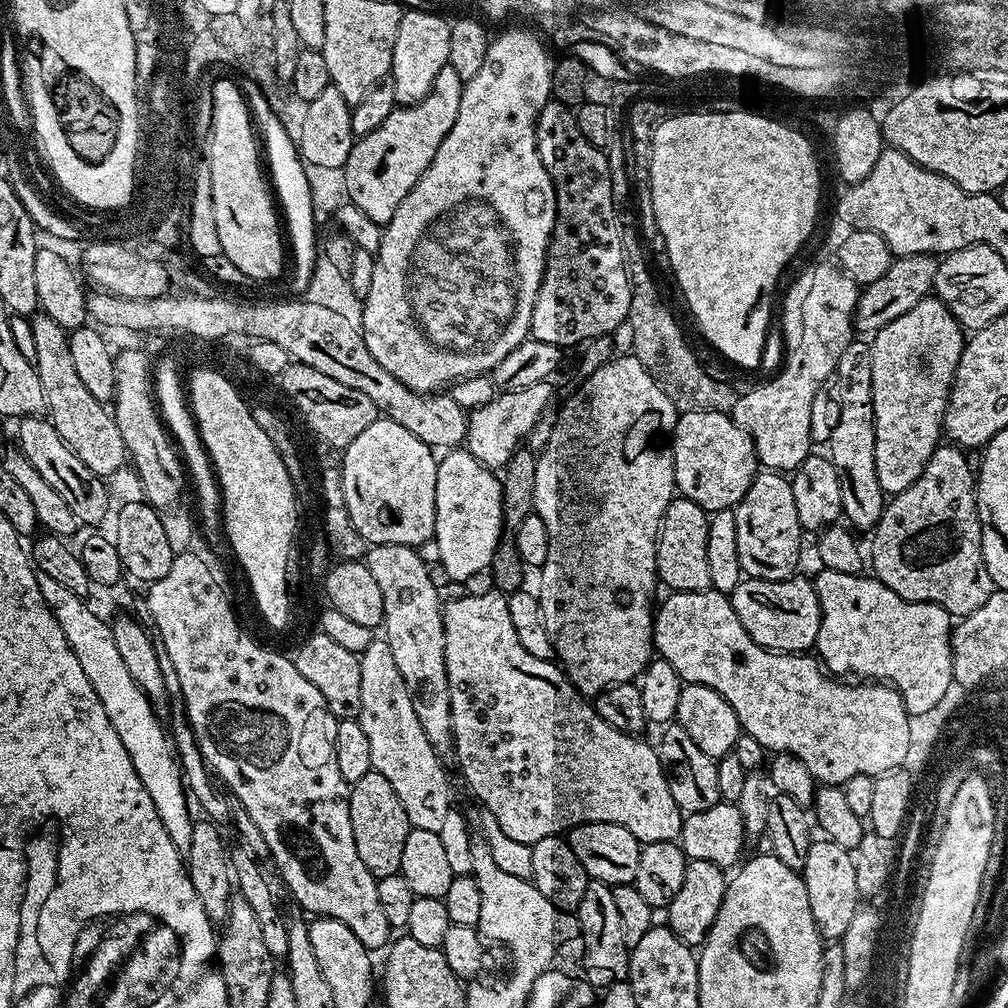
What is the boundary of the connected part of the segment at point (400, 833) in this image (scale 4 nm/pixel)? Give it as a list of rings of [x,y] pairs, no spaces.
[[[373,770],[362,774],[362,778],[351,785],[348,793],[348,813],[354,846],[366,870],[370,870],[370,874],[377,878],[397,875],[402,862],[402,846],[406,846],[410,825],[398,794],[394,794],[394,786],[390,786],[381,772]]]

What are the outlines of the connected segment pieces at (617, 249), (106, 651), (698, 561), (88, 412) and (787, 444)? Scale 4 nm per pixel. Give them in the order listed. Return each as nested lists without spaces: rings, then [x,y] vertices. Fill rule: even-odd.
[[[550,102],[536,117],[536,150],[538,158],[542,160],[542,166],[546,168],[546,174],[552,179],[554,194],[556,195],[556,221],[553,224],[552,238],[548,242],[548,258],[544,261],[544,277],[540,283],[538,290],[538,298],[534,302],[534,314],[532,315],[532,331],[531,339],[541,340],[561,346],[568,344],[580,344],[591,342],[598,336],[606,336],[615,333],[615,328],[625,323],[628,319],[628,311],[630,310],[630,298],[632,297],[632,285],[628,278],[628,266],[624,262],[624,247],[620,241],[621,225],[616,225],[616,215],[618,209],[616,203],[612,200],[612,191],[610,190],[610,166],[607,165],[607,158],[601,149],[593,146],[586,138],[586,134],[582,134],[582,130],[576,121],[575,111],[569,105],[559,102]]]
[[[43,579],[40,583],[40,592],[43,593],[43,600],[55,614],[55,620],[66,642],[74,650],[86,678],[90,678],[90,686],[94,686],[94,694],[98,694],[106,710],[106,718],[110,718],[118,738],[122,738],[122,746],[125,746],[126,752],[130,754],[131,765],[138,774],[140,786],[146,790],[146,794],[150,794],[150,802],[154,802],[158,818],[165,822],[186,819],[189,797],[186,795],[186,785],[182,779],[177,757],[170,745],[169,735],[152,713],[153,701],[136,684],[125,663],[122,662],[117,643],[114,642],[114,634],[105,617],[97,613],[93,607],[90,609],[84,603],[86,601],[83,597],[72,594],[53,579]]]
[[[674,498],[664,511],[656,537],[656,574],[661,585],[672,592],[707,592],[712,588],[710,566],[706,566],[709,513],[702,506]]]
[[[43,314],[31,317],[33,328],[36,373],[38,382],[42,382],[46,418],[58,430],[62,442],[90,469],[94,475],[109,478],[126,464],[126,449],[122,442],[122,434],[116,425],[115,415],[108,412],[101,401],[86,390],[78,370],[74,367],[74,358],[70,354],[69,333],[54,318]]]
[[[832,262],[810,265],[789,286],[788,293],[784,296],[782,367],[769,384],[764,384],[761,388],[752,388],[745,396],[744,393],[737,395],[736,405],[732,407],[730,413],[732,421],[750,434],[756,447],[757,461],[765,469],[781,474],[791,473],[813,451],[814,445],[810,438],[810,402],[814,402],[814,394],[818,394],[818,386],[822,386],[826,378],[834,375],[838,358],[842,358],[842,350],[846,350],[846,346],[854,339],[852,315],[856,312],[860,293],[861,289],[857,284]]]

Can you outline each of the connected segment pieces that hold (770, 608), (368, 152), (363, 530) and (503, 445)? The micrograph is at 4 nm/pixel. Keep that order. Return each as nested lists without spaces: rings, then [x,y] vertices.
[[[801,574],[787,580],[741,579],[740,585],[730,593],[730,599],[742,626],[758,642],[758,646],[774,652],[804,654],[815,649],[820,629],[820,603],[815,583]]]
[[[442,66],[430,94],[422,98],[422,102],[397,106],[378,130],[370,130],[370,134],[353,143],[350,158],[346,158],[342,169],[344,191],[350,203],[367,218],[381,226],[394,218],[394,210],[398,210],[402,198],[406,198],[418,178],[422,178],[434,154],[438,154],[442,138],[446,138],[450,126],[454,126],[464,85],[465,81],[458,78],[454,66]]]
[[[378,418],[374,421],[370,426],[366,426],[366,430],[362,430],[362,434],[358,434],[358,438],[354,438],[354,442],[350,442],[343,449],[344,452],[344,461],[339,461],[338,467],[341,472],[341,486],[342,486],[342,494],[345,495],[345,506],[348,511],[348,518],[351,524],[351,531],[356,531],[358,535],[361,536],[362,539],[365,540],[365,545],[371,546],[373,544],[397,544],[398,546],[410,546],[411,548],[416,548],[417,546],[421,546],[420,544],[424,544],[433,539],[436,534],[436,465],[438,463],[438,456],[434,449],[429,446],[426,442],[422,442],[422,438],[418,438],[414,434],[410,434],[410,430],[406,430],[406,426],[398,426],[398,422],[394,422],[393,420],[386,420],[383,418]]]
[[[548,380],[534,382],[533,385],[516,391],[501,391],[486,406],[478,406],[468,412],[468,434],[466,447],[482,466],[493,470],[503,470],[512,461],[517,448],[536,428],[536,423],[544,416],[548,403],[552,400],[552,388]]]

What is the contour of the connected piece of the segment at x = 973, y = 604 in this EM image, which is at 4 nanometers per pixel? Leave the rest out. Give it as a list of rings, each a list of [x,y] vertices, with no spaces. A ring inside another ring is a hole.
[[[944,442],[937,446],[932,451],[932,456],[926,462],[926,466],[922,470],[922,474],[914,483],[911,484],[906,490],[895,493],[885,503],[884,512],[880,516],[880,520],[876,523],[872,536],[872,556],[870,552],[870,568],[874,573],[875,579],[881,580],[887,588],[894,590],[894,594],[898,594],[907,600],[914,602],[926,602],[927,604],[940,604],[948,615],[953,618],[963,618],[970,615],[974,610],[978,610],[988,601],[988,597],[994,591],[994,585],[990,574],[984,569],[984,559],[980,553],[980,519],[976,513],[976,477],[974,475],[974,468],[968,465],[968,460],[964,456],[965,453],[961,451],[957,445],[951,442]]]

